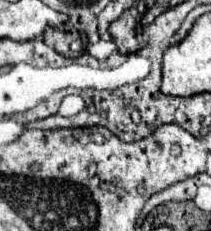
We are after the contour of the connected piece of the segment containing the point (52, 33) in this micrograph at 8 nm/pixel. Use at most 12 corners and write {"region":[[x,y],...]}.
{"region":[[47,28],[43,38],[48,46],[65,57],[70,48],[84,48],[78,32]]}

